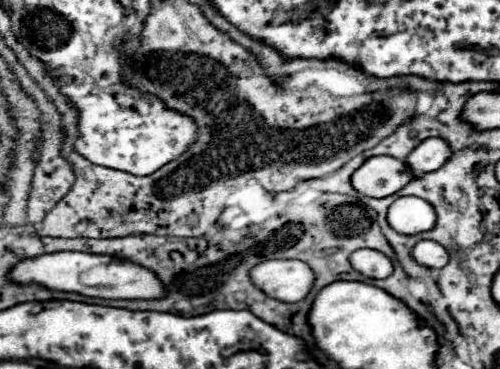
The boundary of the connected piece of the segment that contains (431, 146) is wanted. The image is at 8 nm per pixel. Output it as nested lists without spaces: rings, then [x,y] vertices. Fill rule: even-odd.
[[[427,138],[407,156],[407,164],[415,174],[437,170],[447,160],[449,160],[449,146],[445,146],[443,138]]]

